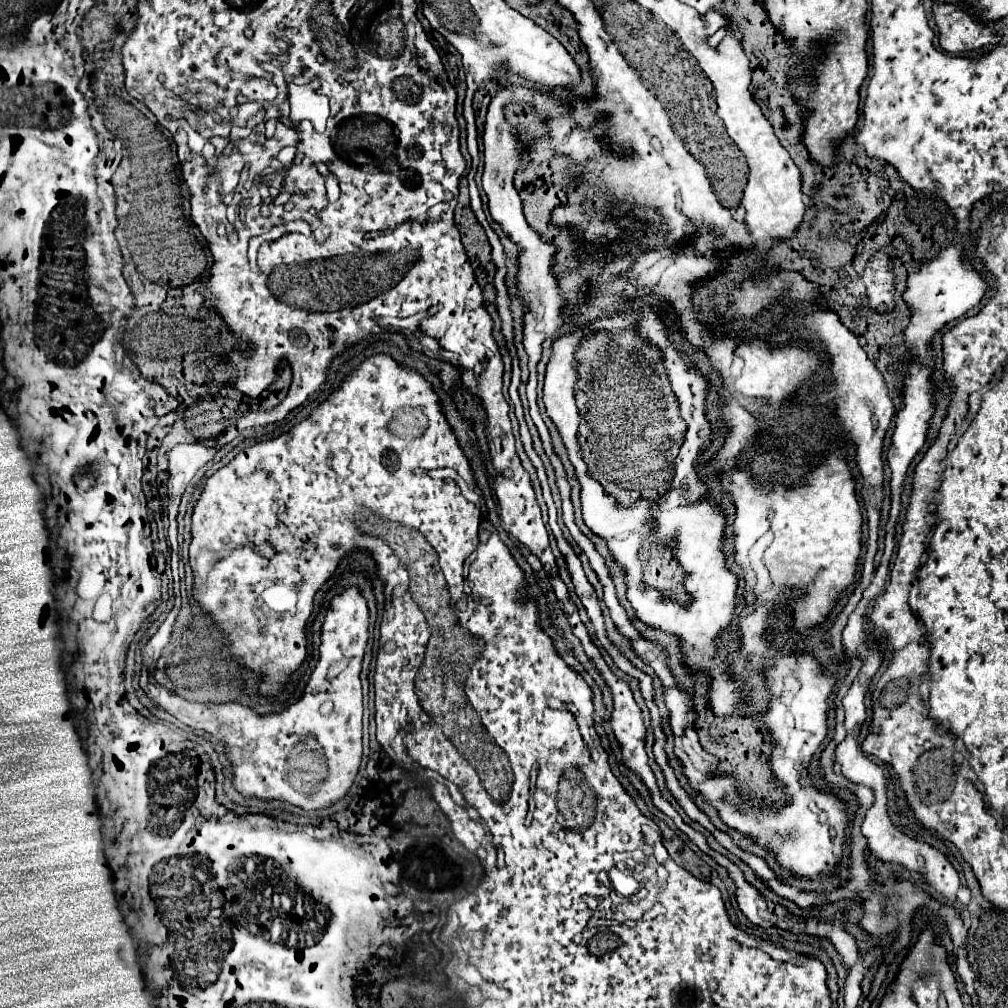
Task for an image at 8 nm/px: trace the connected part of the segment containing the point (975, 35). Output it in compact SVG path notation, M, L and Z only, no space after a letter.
M935 5L933 15L941 33L939 43L945 51L973 51L999 43L999 37L995 37L989 27L973 21L971 15L959 15L957 7Z

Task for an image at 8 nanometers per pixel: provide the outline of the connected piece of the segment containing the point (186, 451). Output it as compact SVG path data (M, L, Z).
M219 435L211 447L195 441L195 443L179 443L169 453L169 485L189 485L189 481L195 477L195 473L211 461L217 447L221 443L233 441L235 435Z

